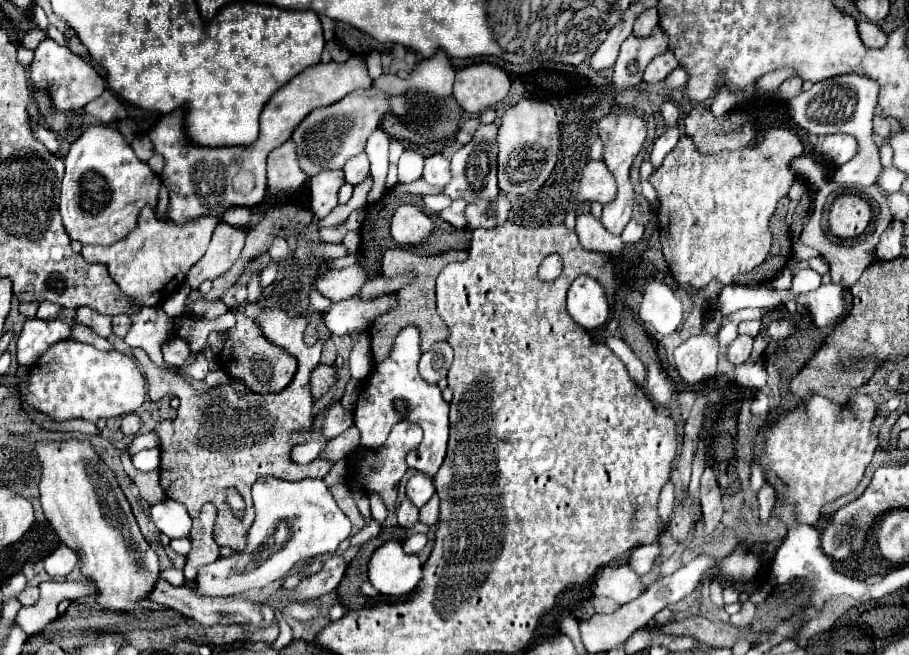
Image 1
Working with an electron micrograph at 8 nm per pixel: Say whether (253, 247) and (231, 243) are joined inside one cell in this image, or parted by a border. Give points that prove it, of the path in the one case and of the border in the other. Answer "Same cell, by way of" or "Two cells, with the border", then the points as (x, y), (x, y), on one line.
Two cells, with the border (213, 281), (229, 270), (239, 259), (246, 242), (248, 229)

